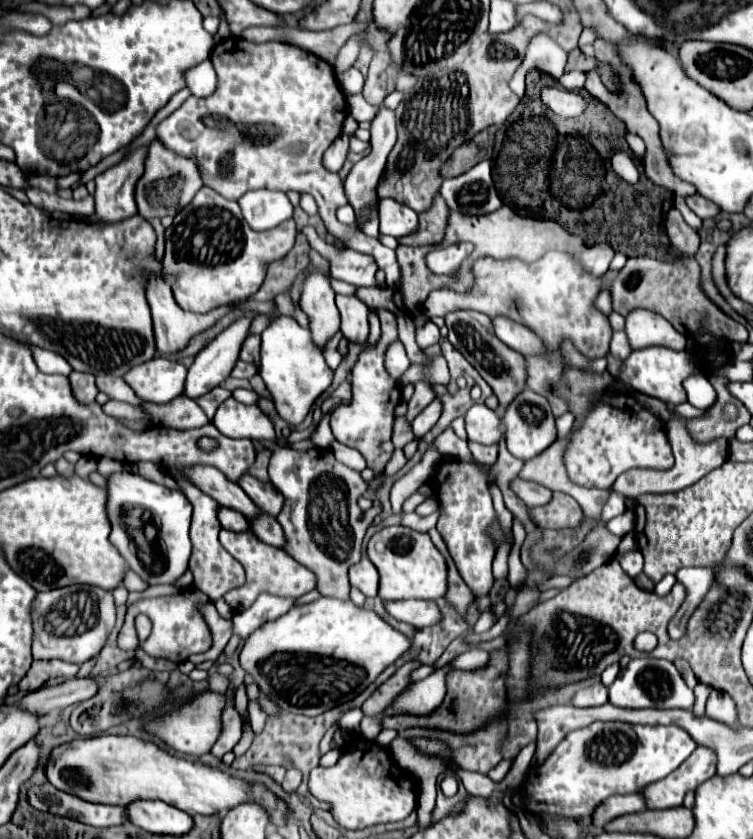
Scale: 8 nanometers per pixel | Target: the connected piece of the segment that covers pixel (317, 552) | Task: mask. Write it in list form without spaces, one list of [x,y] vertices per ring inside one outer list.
[[[276,447],[270,459],[270,481],[276,489],[284,491],[284,509],[278,515],[278,523],[284,529],[286,535],[286,547],[282,547],[288,555],[294,557],[294,561],[302,563],[310,571],[314,571],[318,579],[318,593],[322,597],[338,597],[338,599],[348,599],[350,597],[350,583],[348,583],[348,569],[350,565],[360,561],[362,555],[362,539],[372,523],[372,519],[378,513],[362,511],[358,507],[358,497],[366,491],[366,481],[360,477],[358,471],[342,465],[336,461],[334,453],[330,449],[310,449],[306,453],[292,451],[288,447]]]

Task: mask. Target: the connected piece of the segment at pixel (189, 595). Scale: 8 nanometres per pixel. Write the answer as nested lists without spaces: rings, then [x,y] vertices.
[[[192,585],[170,597],[154,597],[154,599],[144,599],[134,603],[126,613],[126,623],[134,619],[138,613],[146,613],[152,621],[152,633],[144,643],[138,643],[138,649],[148,653],[150,657],[162,657],[174,663],[182,663],[192,653],[204,653],[212,647],[212,633],[200,611],[200,605],[204,603],[208,603],[206,595],[202,595],[202,591],[198,591]]]

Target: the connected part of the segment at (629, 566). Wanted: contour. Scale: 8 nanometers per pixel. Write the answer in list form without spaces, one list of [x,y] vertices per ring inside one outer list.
[[[626,551],[626,553],[620,557],[620,565],[622,565],[622,569],[624,569],[630,577],[636,577],[636,575],[642,571],[642,565],[644,565],[642,553],[640,553],[640,551]]]

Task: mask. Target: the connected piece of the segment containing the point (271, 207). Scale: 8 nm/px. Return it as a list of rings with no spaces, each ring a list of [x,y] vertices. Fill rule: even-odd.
[[[256,189],[238,199],[242,217],[254,231],[266,231],[292,217],[292,205],[286,193]]]

